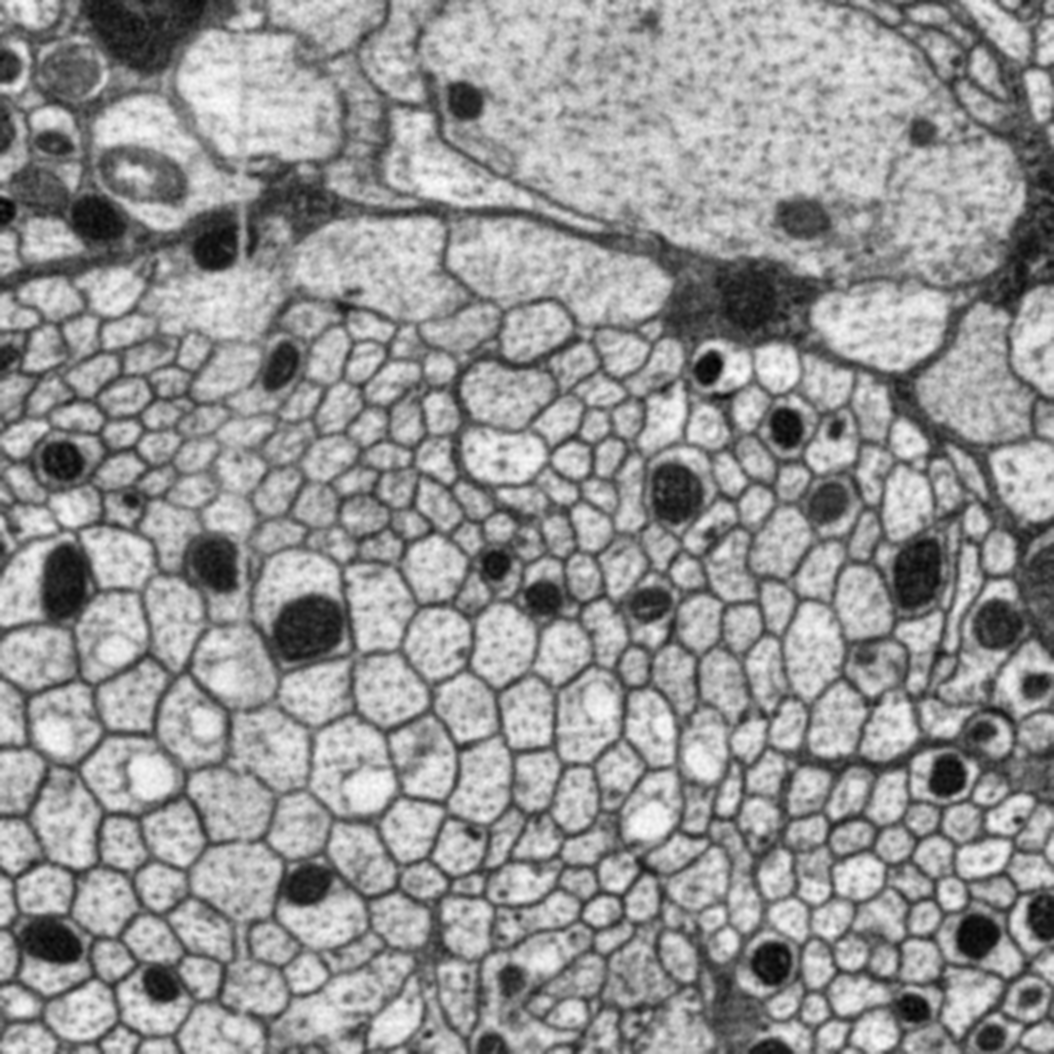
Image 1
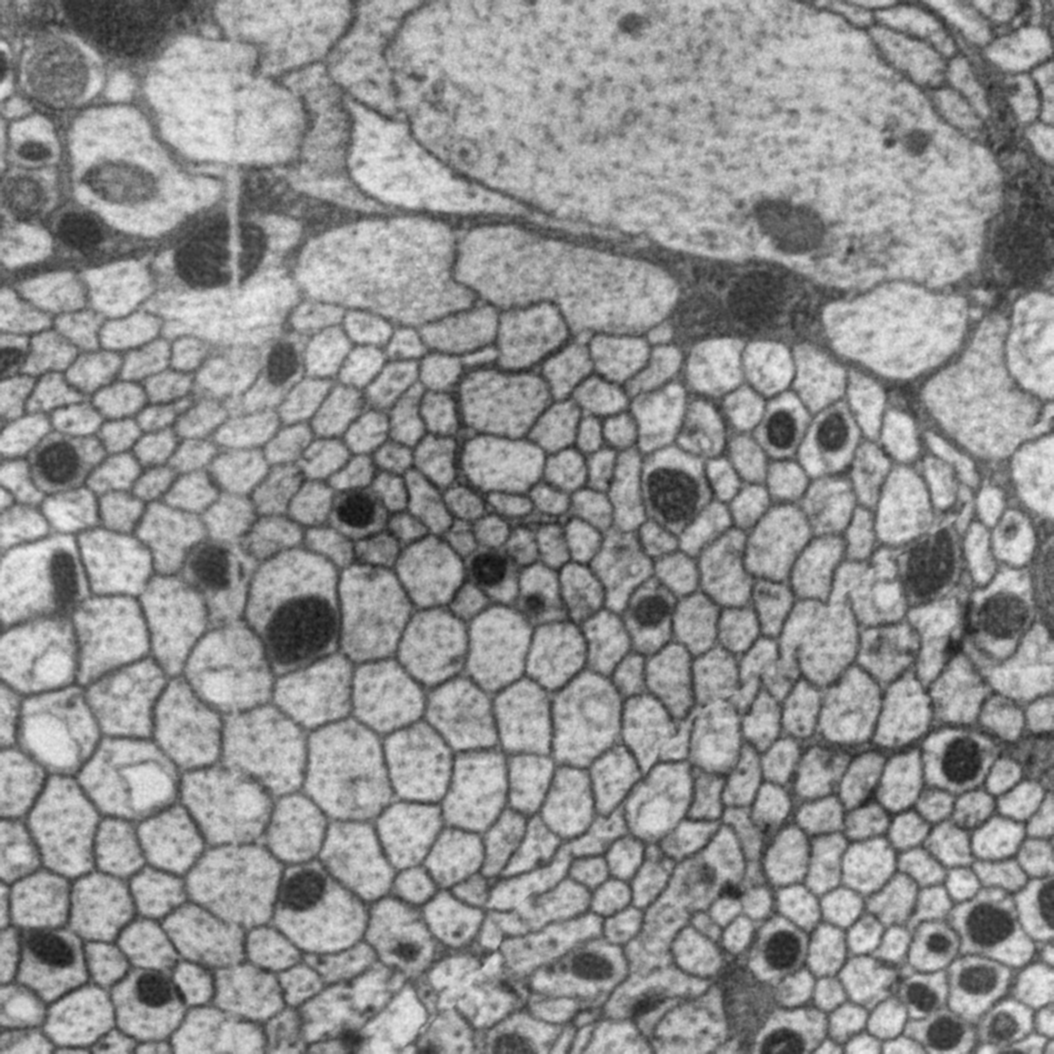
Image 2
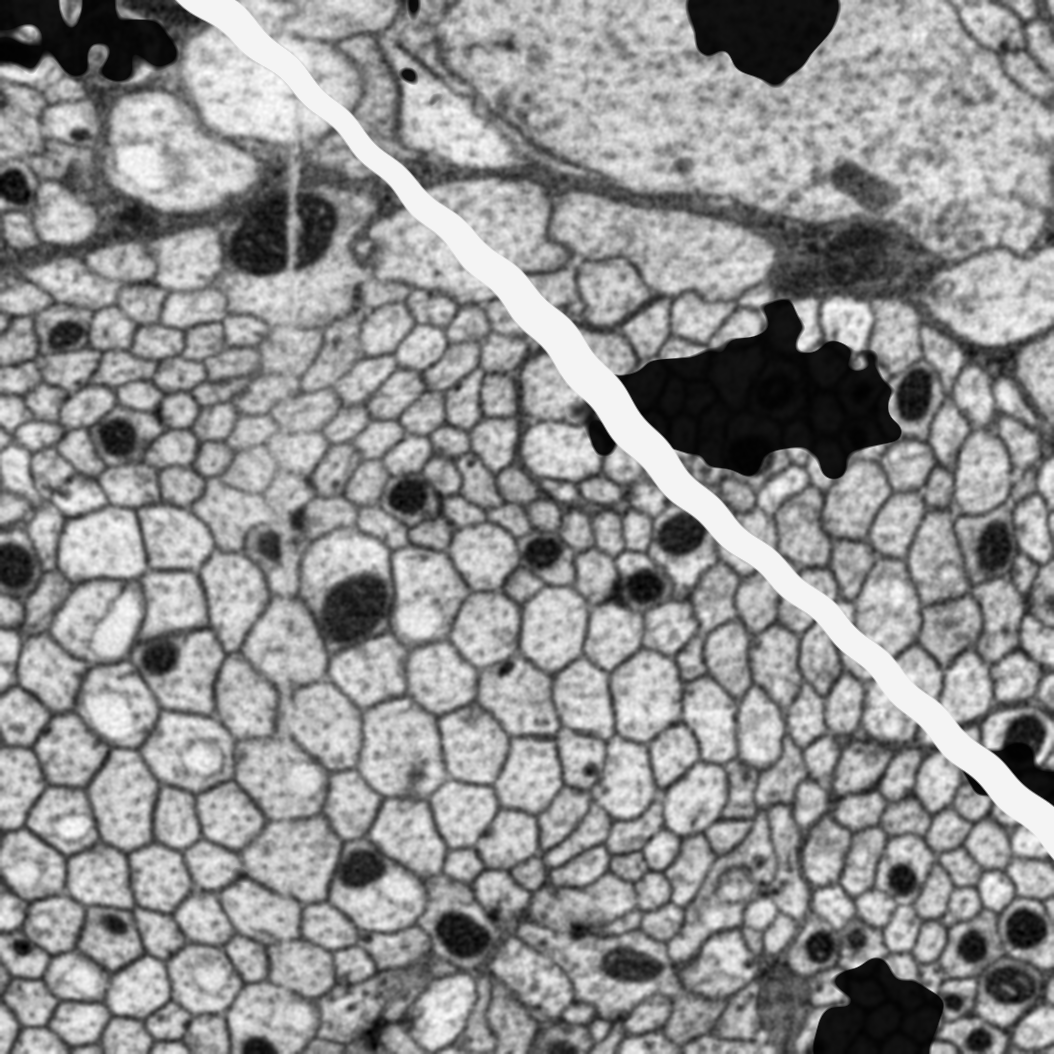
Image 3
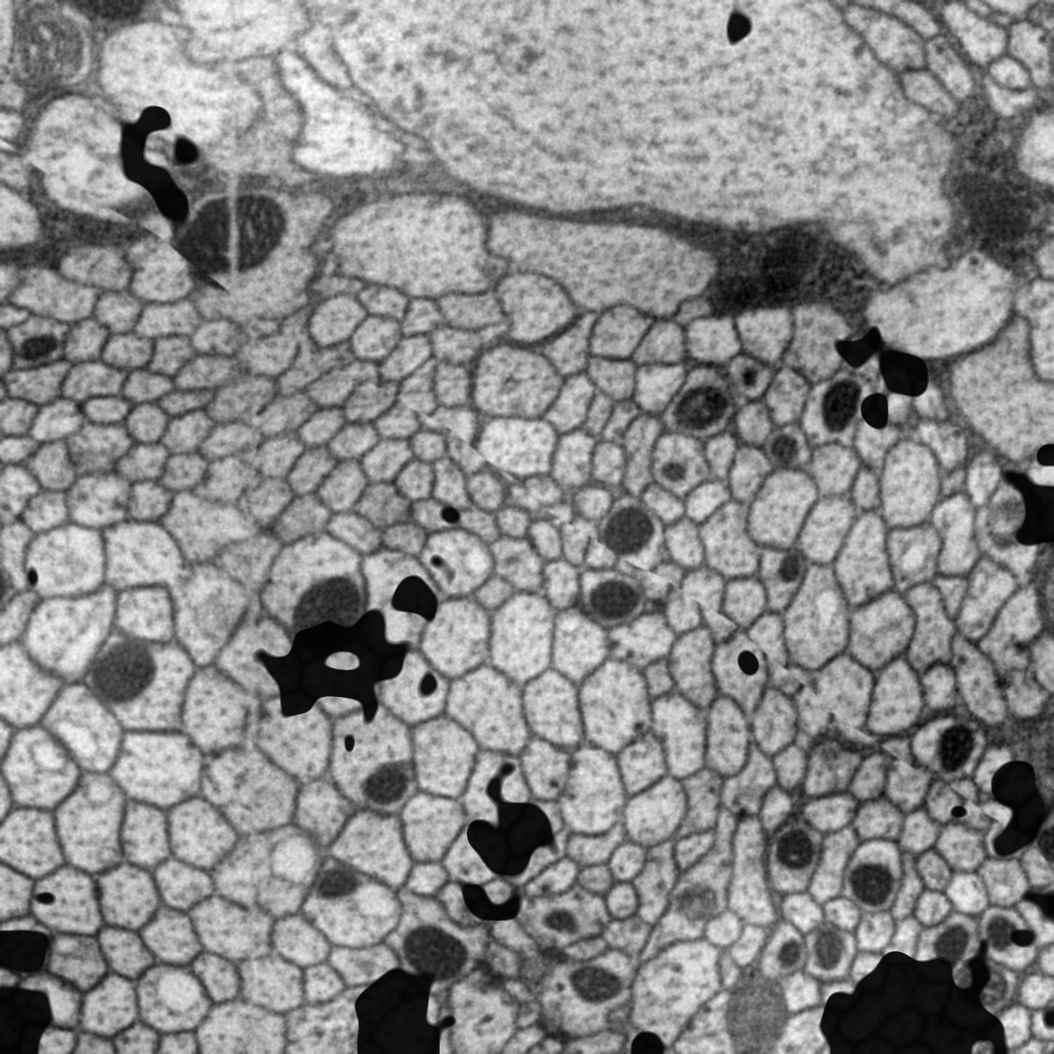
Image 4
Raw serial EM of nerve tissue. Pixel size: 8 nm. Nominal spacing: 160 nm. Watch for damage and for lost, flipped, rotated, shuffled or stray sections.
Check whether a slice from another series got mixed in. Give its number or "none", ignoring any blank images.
none

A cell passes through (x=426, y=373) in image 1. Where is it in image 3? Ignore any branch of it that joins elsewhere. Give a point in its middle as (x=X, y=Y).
(x=499, y=354)

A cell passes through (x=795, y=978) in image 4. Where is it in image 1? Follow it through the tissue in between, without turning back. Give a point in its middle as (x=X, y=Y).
(x=787, y=1006)

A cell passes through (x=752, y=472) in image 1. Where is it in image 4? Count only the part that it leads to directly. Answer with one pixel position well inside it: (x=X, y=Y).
(x=753, y=424)

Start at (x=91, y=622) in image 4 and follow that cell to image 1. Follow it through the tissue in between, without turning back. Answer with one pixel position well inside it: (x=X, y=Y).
(x=35, y=657)

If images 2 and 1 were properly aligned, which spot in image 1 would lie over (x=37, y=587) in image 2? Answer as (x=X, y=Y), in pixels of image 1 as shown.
(x=45, y=579)

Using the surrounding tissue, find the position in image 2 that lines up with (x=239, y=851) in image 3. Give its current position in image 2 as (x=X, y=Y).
(x=186, y=873)

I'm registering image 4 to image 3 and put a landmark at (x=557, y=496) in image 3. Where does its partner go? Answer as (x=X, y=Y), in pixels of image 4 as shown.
(x=523, y=507)

